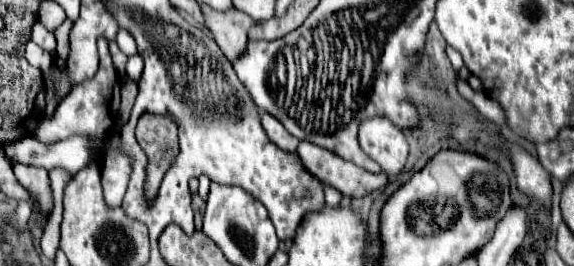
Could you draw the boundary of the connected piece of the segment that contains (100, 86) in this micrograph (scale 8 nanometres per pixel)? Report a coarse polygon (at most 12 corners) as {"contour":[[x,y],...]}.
{"contour":[[99,39],[99,71],[77,83],[33,131],[39,143],[103,141],[121,83]]}

